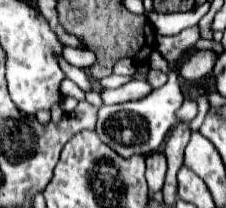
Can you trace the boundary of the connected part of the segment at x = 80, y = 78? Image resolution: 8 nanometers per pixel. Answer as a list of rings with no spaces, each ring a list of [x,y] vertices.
[[[61,59],[59,63],[61,63],[63,71],[67,73],[67,77],[69,77],[73,83],[77,83],[85,93],[89,93],[89,91],[91,91],[91,81],[89,81],[89,77],[87,77],[87,73],[85,73],[83,69],[77,69],[77,67],[69,65],[65,59]]]

